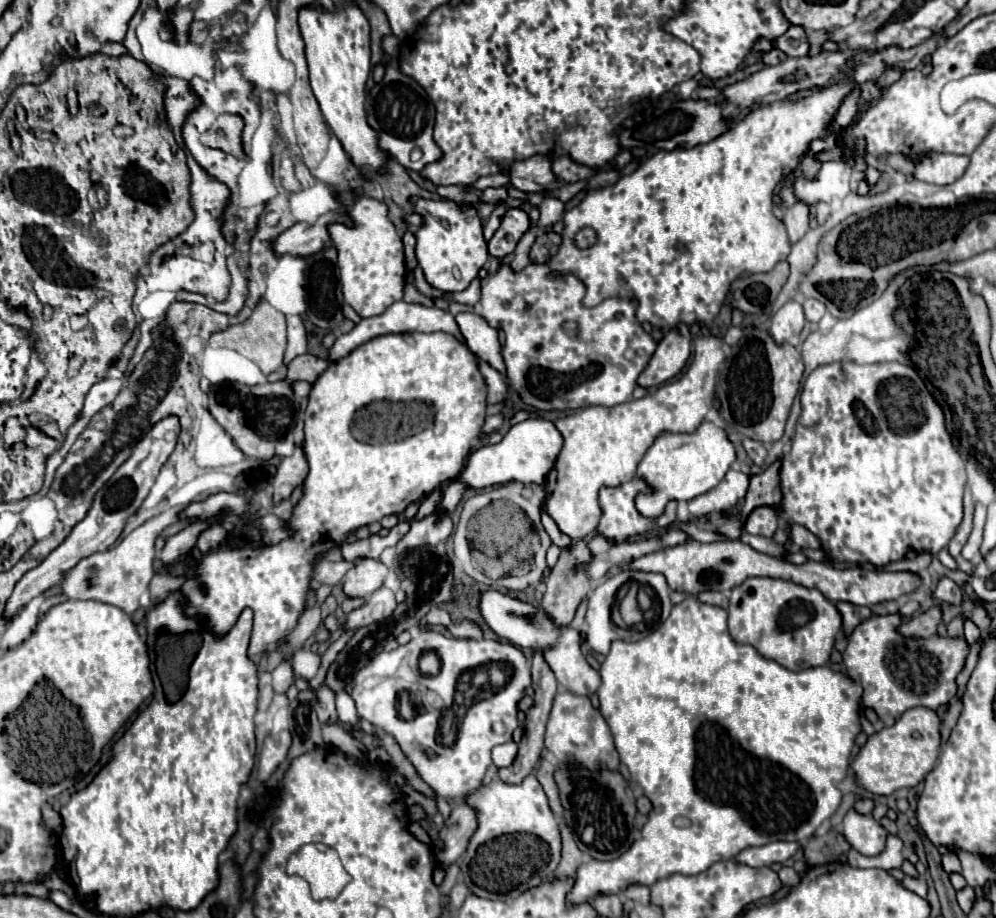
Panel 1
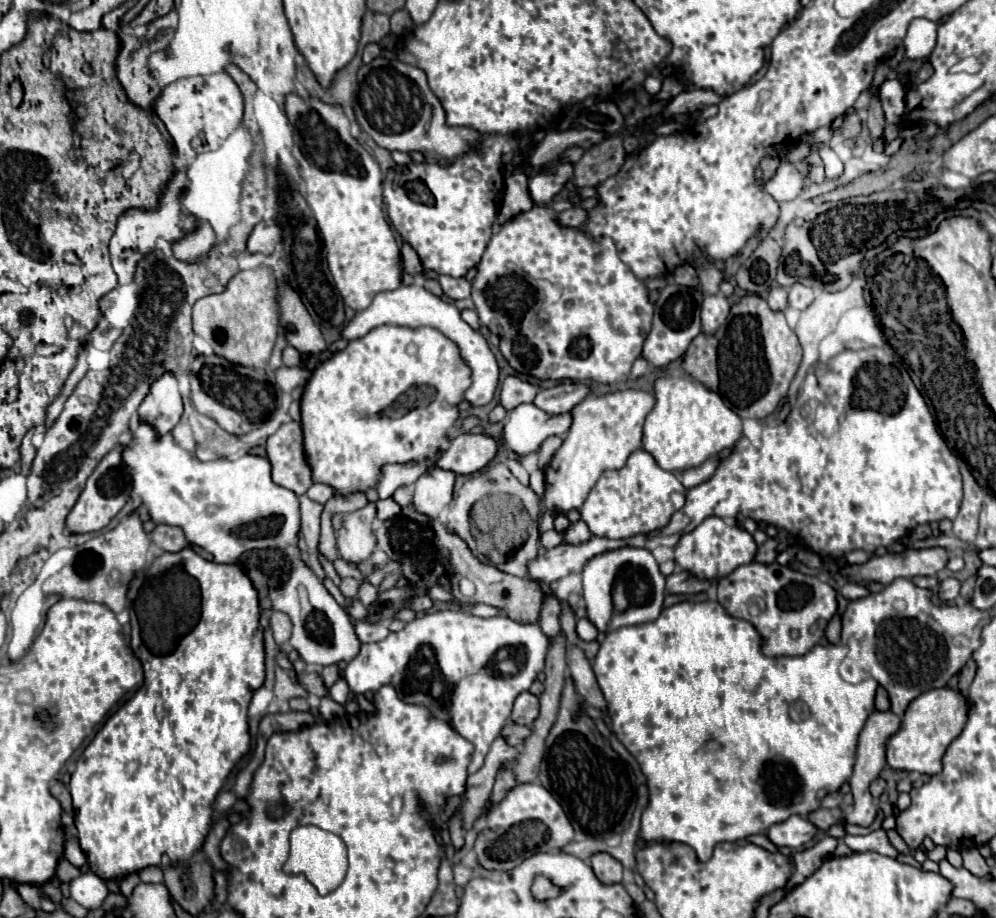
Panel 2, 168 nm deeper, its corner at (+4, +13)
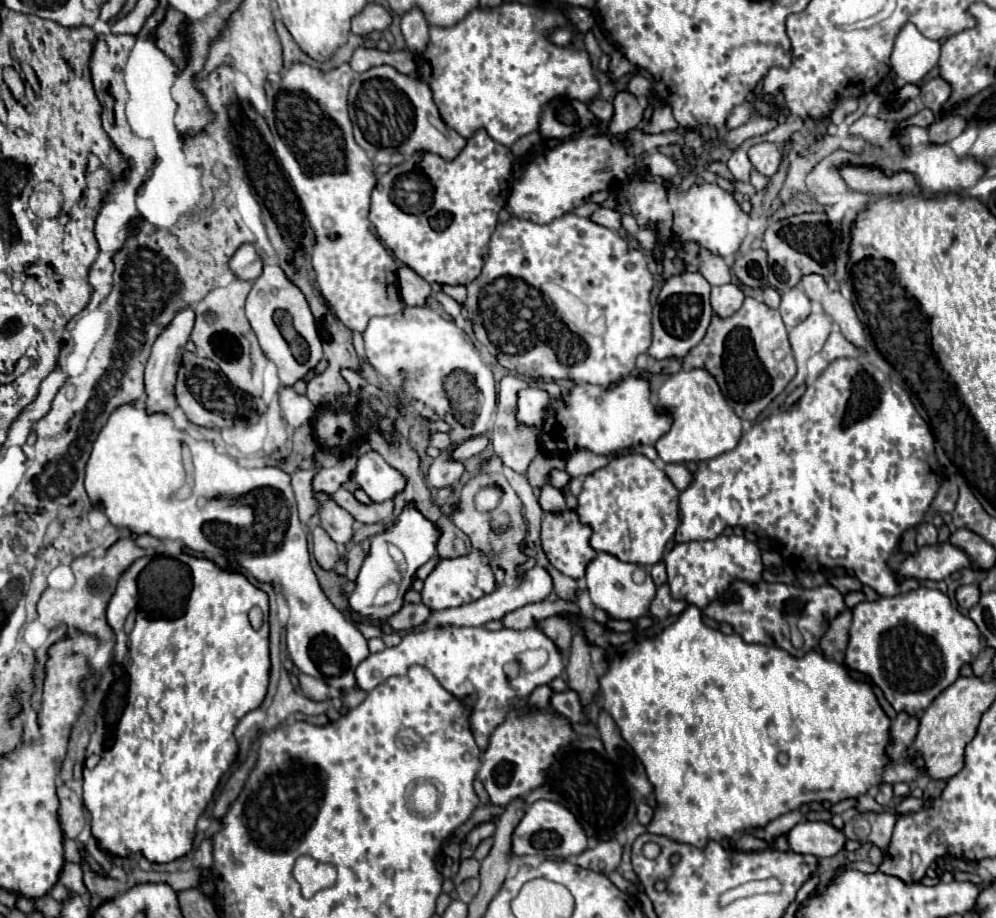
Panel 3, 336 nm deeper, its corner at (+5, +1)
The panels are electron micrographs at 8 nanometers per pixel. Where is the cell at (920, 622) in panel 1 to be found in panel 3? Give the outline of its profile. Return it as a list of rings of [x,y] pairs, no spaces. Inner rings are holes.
[[[973,584],[973,586],[959,586],[959,588],[955,590],[955,600],[957,600],[957,604],[959,604],[961,608],[969,610],[969,608],[975,606],[977,600],[979,600],[979,588],[977,588],[975,584]]]

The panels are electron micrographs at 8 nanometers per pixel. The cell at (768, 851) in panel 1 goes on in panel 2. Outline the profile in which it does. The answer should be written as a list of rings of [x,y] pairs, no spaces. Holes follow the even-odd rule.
[[[790,816],[788,820],[784,820],[784,824],[774,824],[772,828],[768,828],[768,838],[776,846],[788,846],[792,850],[810,842],[818,834],[822,832],[802,816]]]

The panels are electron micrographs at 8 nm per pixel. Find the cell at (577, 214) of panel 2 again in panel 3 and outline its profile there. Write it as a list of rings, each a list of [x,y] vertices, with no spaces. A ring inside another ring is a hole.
[[[597,208],[597,212],[591,214],[591,220],[593,220],[595,224],[601,224],[601,226],[609,228],[609,230],[615,230],[615,232],[621,230],[621,216],[619,216],[619,212],[615,212],[615,210]]]

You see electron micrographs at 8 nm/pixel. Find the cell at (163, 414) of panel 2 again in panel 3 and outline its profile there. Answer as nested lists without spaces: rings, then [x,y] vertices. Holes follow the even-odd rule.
[[[191,308],[179,312],[175,316],[175,320],[163,330],[163,334],[153,344],[151,358],[149,358],[147,368],[145,368],[145,392],[147,392],[145,408],[147,408],[147,414],[161,412],[161,414],[167,414],[169,416],[177,408],[175,378],[177,378],[177,370],[181,368],[181,360],[183,360],[183,354],[185,354],[185,344],[189,340],[193,322],[195,322],[195,314],[193,314]]]

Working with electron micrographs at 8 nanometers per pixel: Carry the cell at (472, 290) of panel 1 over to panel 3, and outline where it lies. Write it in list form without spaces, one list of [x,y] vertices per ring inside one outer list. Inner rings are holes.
[[[437,292],[435,294],[435,298],[441,302],[441,306],[443,306],[443,310],[451,316],[451,318],[455,318],[455,316],[459,316],[461,314],[461,304],[457,304],[451,296],[447,296],[445,292]]]

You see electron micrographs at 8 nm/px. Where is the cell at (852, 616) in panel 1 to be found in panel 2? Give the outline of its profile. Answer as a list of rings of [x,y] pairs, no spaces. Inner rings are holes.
[[[846,582],[846,584],[840,588],[840,594],[842,594],[846,600],[856,600],[856,598],[868,596],[868,588],[862,586],[862,584],[856,584],[856,582]]]

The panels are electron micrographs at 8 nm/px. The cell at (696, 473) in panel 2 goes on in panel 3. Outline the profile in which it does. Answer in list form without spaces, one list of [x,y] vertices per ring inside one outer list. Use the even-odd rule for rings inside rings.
[[[667,464],[665,466],[665,474],[675,484],[675,488],[681,490],[681,492],[693,482],[693,472],[683,464]]]

